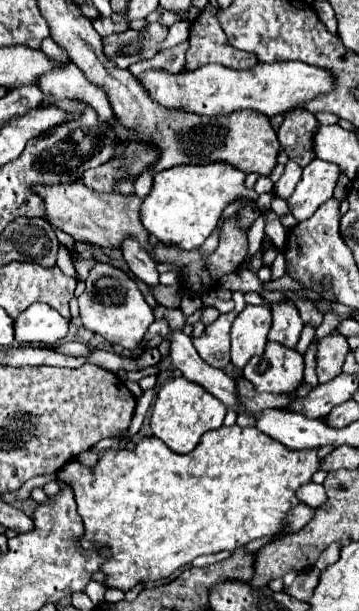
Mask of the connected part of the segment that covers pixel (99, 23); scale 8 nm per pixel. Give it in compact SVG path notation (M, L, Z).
M98 16L93 21L93 27L101 37L109 36L113 33L122 33L129 28L129 24L124 21L115 22L112 18Z

